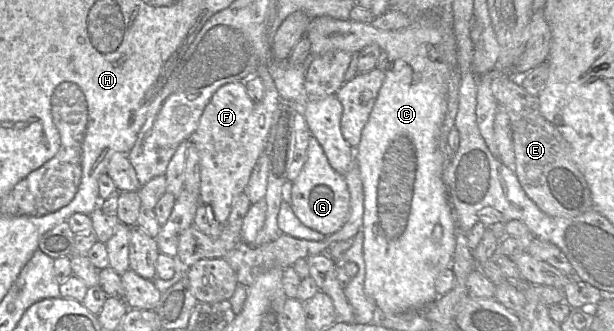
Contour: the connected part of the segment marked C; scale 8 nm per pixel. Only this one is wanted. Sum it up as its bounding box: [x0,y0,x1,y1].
[306,16,458,315]

